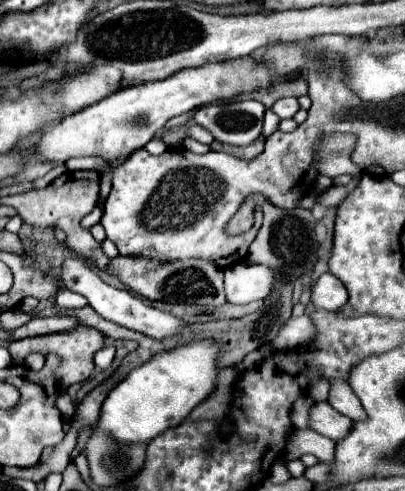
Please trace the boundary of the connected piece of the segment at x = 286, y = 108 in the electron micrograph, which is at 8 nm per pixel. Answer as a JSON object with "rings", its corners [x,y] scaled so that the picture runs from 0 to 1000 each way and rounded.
{"rings":[[[694,200],[694,204],[684,204],[684,208],[669,216],[669,224],[674,224],[694,244],[723,240],[728,228],[738,224],[738,208],[733,208],[733,200]]]}

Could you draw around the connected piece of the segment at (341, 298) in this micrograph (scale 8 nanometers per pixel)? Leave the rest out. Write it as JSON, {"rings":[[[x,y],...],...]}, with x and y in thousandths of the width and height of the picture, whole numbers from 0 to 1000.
{"rings":[[[817,554],[788,562],[768,587],[768,615],[778,627],[827,635],[857,619],[857,591]]]}

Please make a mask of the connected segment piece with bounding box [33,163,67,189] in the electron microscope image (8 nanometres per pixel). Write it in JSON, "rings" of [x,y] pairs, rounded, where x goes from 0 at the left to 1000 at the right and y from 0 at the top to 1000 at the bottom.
{"rings":[[[151,332],[141,336],[136,342],[131,342],[126,348],[121,348],[111,358],[89,365],[81,371],[84,385],[104,385],[111,383],[116,377],[121,377],[136,363],[146,360],[156,350],[165,348],[165,340],[158,332]]]}

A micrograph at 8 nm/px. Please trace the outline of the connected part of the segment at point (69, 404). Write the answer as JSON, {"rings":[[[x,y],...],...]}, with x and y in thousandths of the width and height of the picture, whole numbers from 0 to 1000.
{"rings":[[[151,794],[146,807],[141,807],[141,835],[151,839],[151,847],[160,855],[175,855],[175,847],[185,839],[185,823],[180,823],[180,815],[170,811],[170,802],[160,794]]]}

